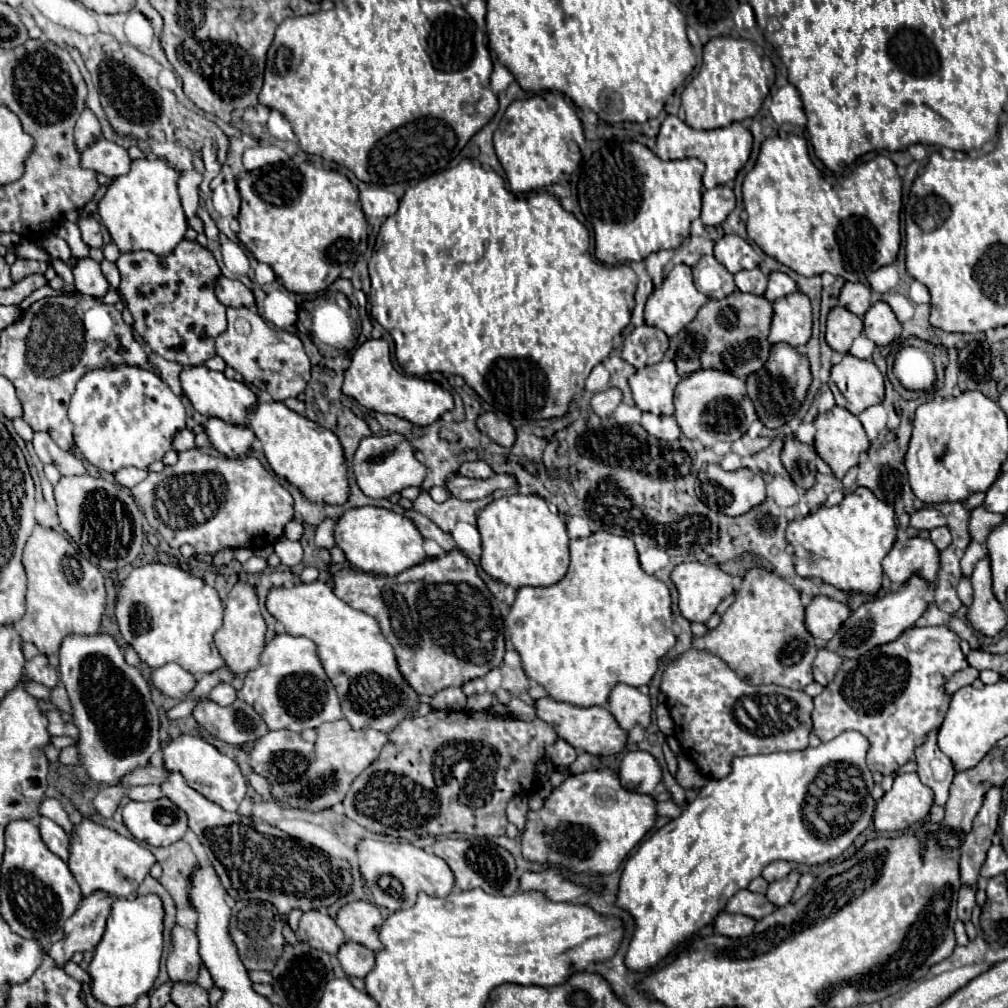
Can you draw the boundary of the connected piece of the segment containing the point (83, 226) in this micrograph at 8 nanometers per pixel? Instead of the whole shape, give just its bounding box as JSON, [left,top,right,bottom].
[76,213,102,247]

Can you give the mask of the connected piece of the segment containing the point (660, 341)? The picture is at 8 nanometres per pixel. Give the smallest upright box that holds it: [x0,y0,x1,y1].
[622,325,668,369]

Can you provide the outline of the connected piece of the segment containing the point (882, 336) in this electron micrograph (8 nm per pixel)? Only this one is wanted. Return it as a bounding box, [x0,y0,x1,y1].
[864,301,902,345]

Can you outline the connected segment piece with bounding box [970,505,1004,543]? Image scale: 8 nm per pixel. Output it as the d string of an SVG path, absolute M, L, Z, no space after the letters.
M982 505L972 509L972 517L970 517L970 535L972 535L972 539L978 541L978 543L984 543L988 533L990 533L990 529L1000 525L1002 521L1004 521L1002 515L990 513Z

